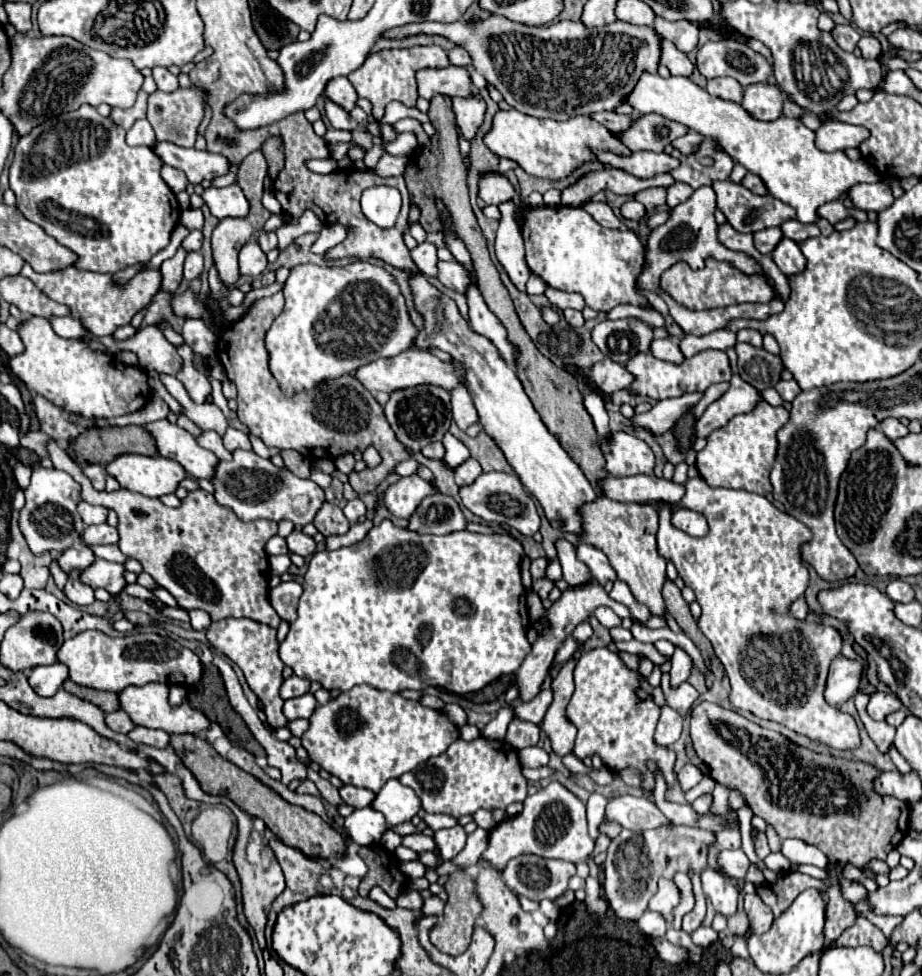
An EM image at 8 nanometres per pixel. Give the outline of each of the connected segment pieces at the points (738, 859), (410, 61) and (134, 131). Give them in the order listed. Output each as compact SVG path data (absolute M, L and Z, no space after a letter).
M741 849L719 851L719 855L717 855L717 871L719 873L725 873L725 875L735 877L735 879L743 879L747 869L749 869L749 859Z
M411 47L411 49L389 49L375 55L369 55L365 63L349 75L349 81L357 89L359 97L365 97L373 103L373 117L377 121L383 119L385 107L389 101L401 101L405 107L415 107L417 95L417 79L415 73L419 69L443 69L449 67L447 53L441 47Z
M139 119L129 131L127 131L127 143L129 145L153 145L155 133L147 119Z

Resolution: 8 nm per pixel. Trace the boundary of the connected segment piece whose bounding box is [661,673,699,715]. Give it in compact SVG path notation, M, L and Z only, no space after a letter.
M667 673L661 677L661 687L663 687L663 693L667 697L667 705L677 709L681 715L687 715L687 711L693 707L693 703L699 697L699 691L689 683L683 683L679 689L673 689L669 685L669 675Z

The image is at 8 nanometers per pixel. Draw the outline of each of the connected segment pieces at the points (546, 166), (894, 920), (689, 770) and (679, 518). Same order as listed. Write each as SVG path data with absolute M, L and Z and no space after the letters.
M517 109L499 111L493 117L493 129L485 135L485 145L499 157L513 159L533 177L561 181L581 165L595 161L597 151L613 151L615 155L631 155L631 151L601 123L591 117L573 117L569 121L535 119Z
M871 911L865 913L865 917L867 917L873 925L877 925L877 927L887 935L887 937L891 935L891 931L893 931L893 929L901 923L901 919L903 919L903 917L879 917L879 915L871 913Z
M689 763L677 773L677 779L679 779L679 785L681 785L681 789L683 791L689 791L689 789L693 789L703 777L701 777L701 773L695 769L695 767L691 767Z
M677 509L673 513L673 525L681 531L685 531L687 535L693 535L693 537L703 537L707 533L707 521L701 513L695 513L695 511L687 511L687 509Z

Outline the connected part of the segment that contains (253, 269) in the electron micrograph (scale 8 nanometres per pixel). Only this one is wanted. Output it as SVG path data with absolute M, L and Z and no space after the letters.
M249 241L241 249L239 267L241 267L241 275L249 275L249 277L257 277L267 269L267 255L261 251L257 241Z

